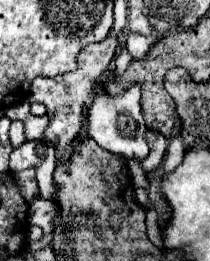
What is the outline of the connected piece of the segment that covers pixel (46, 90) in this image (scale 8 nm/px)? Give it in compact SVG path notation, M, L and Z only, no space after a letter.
M106 38L104 42L90 44L90 46L86 46L80 52L78 68L74 72L68 72L68 74L62 74L62 76L56 76L56 78L36 78L32 82L28 100L38 100L38 102L46 104L50 124L48 124L48 128L44 132L44 138L50 140L50 144L54 148L68 150L72 146L72 142L78 138L80 128L84 124L86 106L96 96L96 82L98 82L98 78L108 74L110 62L112 62L114 52L116 52L116 46L118 46L118 40L114 40L114 38Z

